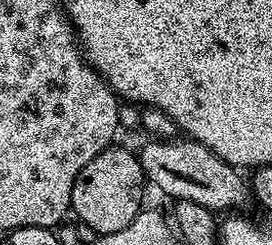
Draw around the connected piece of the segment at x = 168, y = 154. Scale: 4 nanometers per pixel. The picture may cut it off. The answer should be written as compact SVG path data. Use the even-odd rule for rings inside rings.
M187 136L177 137L171 142L157 142L155 140L145 141L145 146L138 150L138 157L142 168L144 169L145 179L150 180L164 194L169 194L172 200L181 202L182 200L194 200L194 204L202 204L202 208L210 208L214 212L220 210L228 210L224 212L232 212L235 206L240 206L244 201L249 201L250 186L237 167L226 164L226 160L222 160L218 156L214 156L214 152L210 152L210 148L206 148L202 144L192 141Z

